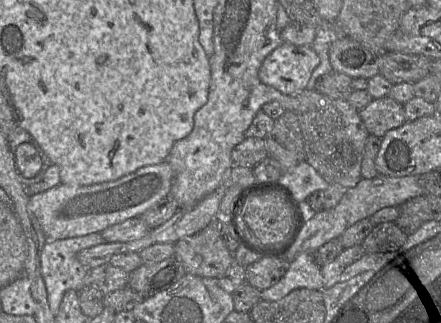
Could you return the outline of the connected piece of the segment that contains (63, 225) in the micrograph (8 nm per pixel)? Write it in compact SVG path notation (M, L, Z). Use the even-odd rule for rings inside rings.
M167 161L139 168L117 180L92 185L62 184L30 196L28 210L36 217L48 241L101 233L109 226L142 213L170 196L174 179Z

